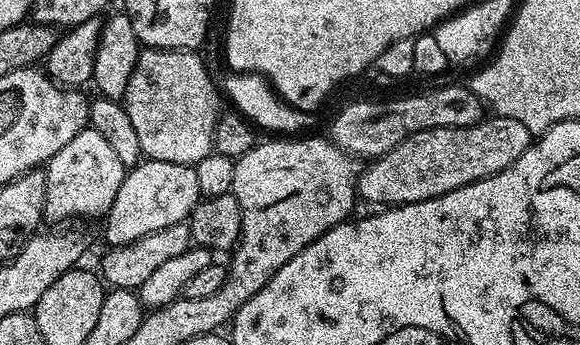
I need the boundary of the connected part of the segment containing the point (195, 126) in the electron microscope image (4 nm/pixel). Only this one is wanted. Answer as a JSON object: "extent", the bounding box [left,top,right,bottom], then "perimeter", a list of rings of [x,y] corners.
{"extent":[121,49,221,167],"perimeter":[[[140,49],[121,101],[137,132],[144,159],[195,167],[213,152],[213,128],[221,113],[221,94],[199,56],[194,50]]]}

